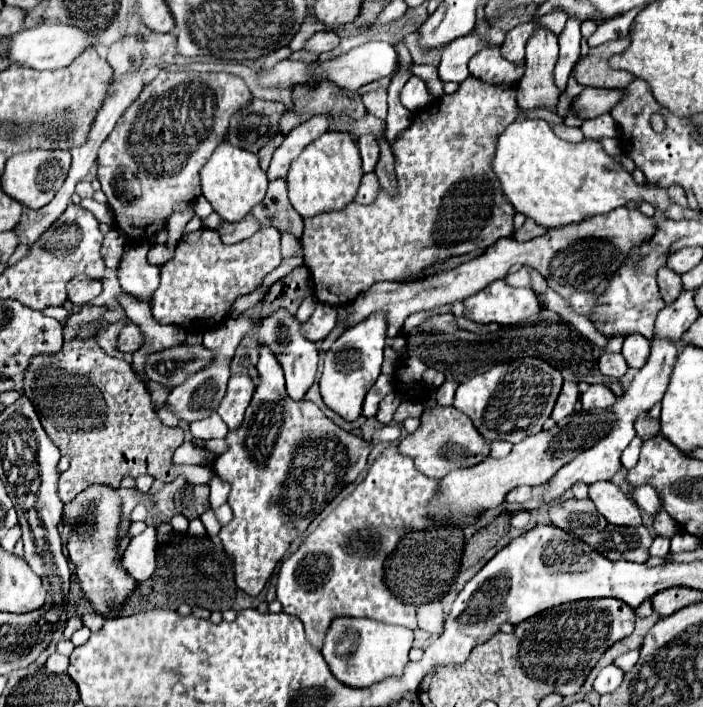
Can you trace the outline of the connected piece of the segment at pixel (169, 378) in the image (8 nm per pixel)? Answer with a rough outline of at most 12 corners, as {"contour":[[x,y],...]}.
{"contour":[[201,344],[151,354],[149,380],[173,390],[215,354]]}

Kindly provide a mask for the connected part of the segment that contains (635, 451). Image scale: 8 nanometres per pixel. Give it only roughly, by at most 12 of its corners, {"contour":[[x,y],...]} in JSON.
{"contour":[[639,436],[625,448],[621,462],[627,470],[637,464],[641,444]]}

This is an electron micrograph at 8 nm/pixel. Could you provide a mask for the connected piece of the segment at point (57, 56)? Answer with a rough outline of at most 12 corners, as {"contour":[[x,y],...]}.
{"contour":[[41,22],[11,38],[7,58],[69,66],[93,46],[79,26]]}

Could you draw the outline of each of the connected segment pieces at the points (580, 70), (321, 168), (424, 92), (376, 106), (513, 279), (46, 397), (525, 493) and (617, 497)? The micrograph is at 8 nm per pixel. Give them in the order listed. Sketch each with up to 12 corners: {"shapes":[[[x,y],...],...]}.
{"shapes":[[[629,36],[591,48],[575,78],[593,88],[625,88],[635,78],[609,68],[609,58],[629,46]],[[327,132],[287,178],[301,218],[343,210],[363,174],[351,136]],[[411,76],[401,90],[401,102],[413,114],[427,108],[427,82]],[[375,90],[363,96],[369,114],[387,118],[387,92]],[[529,266],[517,274],[509,274],[505,280],[511,286],[531,288]],[[83,326],[29,360],[23,394],[71,458],[59,498],[149,474],[207,484],[209,466],[173,466],[183,430],[157,420],[131,364]],[[517,486],[507,494],[507,502],[527,502],[529,486]],[[613,482],[589,498],[609,524],[641,524],[641,508]]]}

